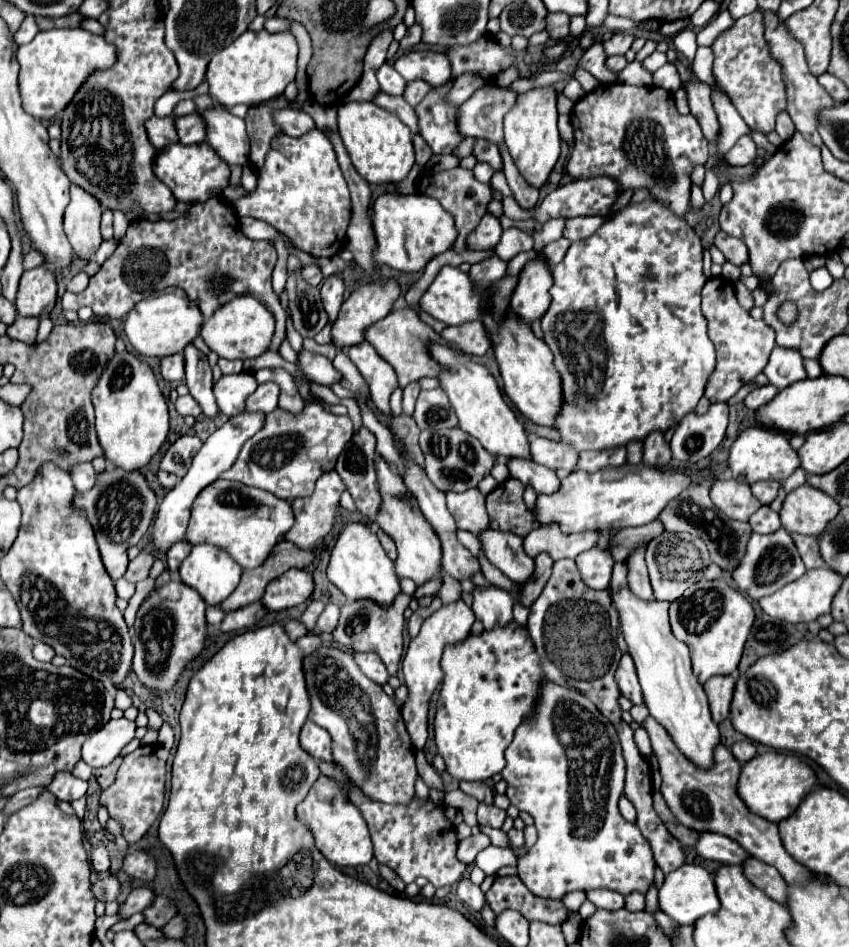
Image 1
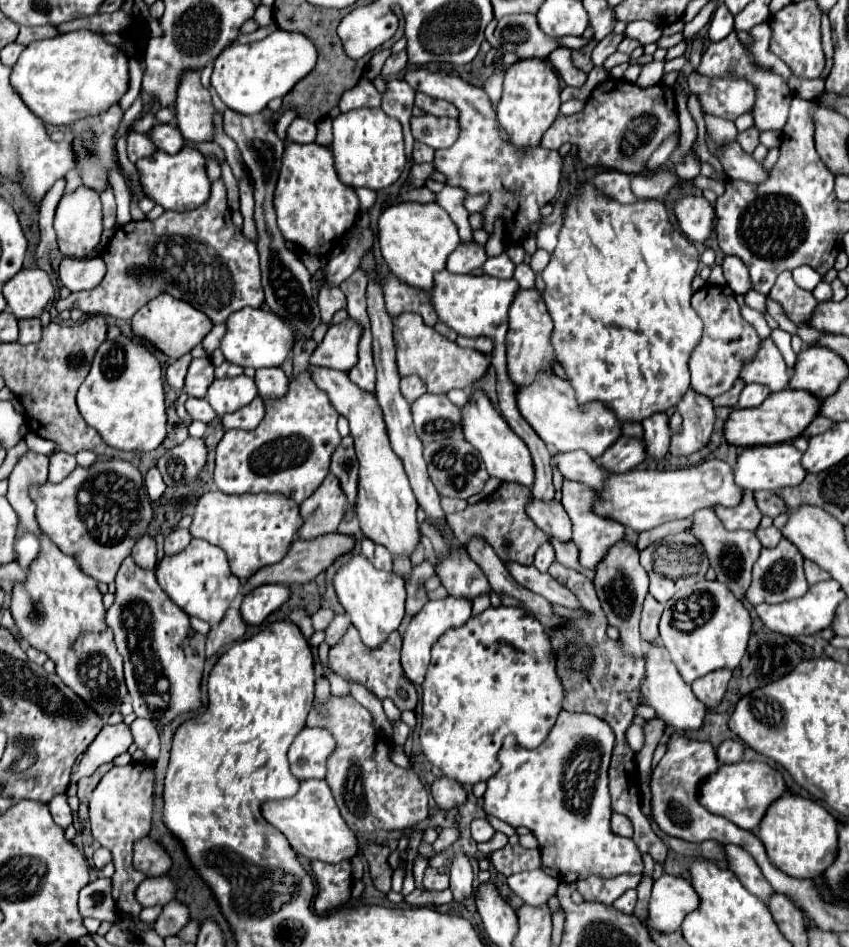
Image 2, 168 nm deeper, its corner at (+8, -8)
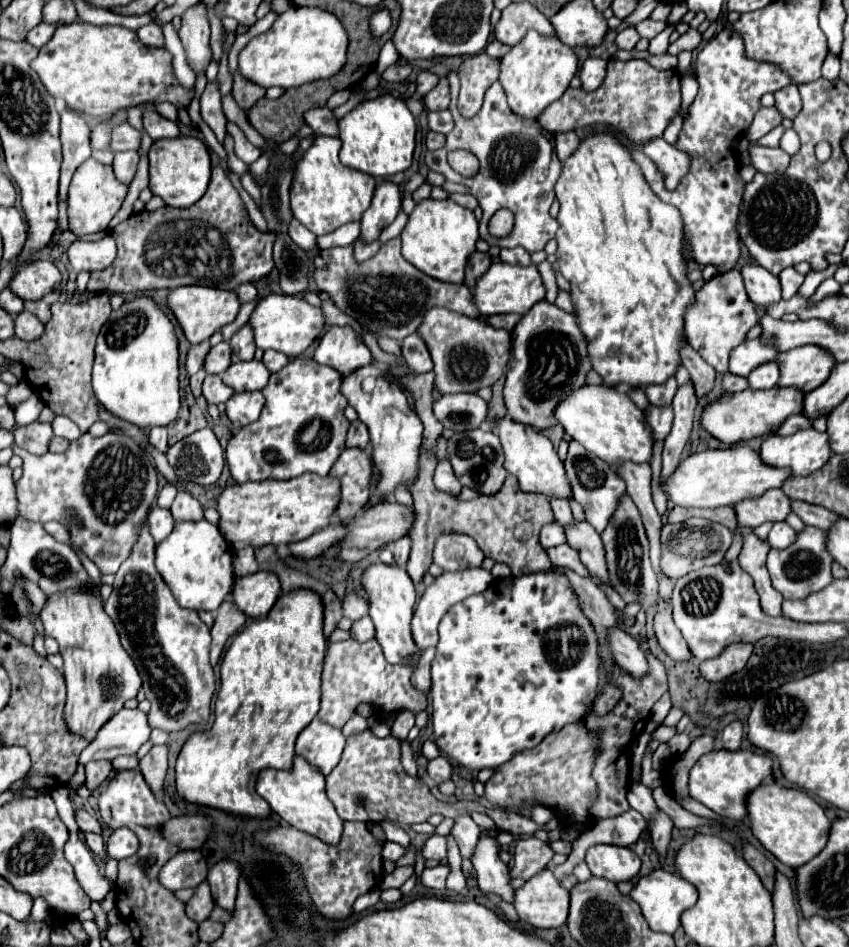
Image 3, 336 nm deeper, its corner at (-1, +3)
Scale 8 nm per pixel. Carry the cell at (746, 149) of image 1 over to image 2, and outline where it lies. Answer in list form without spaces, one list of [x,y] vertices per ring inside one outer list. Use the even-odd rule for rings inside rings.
[[[751,127],[751,129],[737,135],[737,143],[743,147],[743,151],[753,153],[755,147],[759,145],[759,135],[761,135],[761,131],[757,127]]]

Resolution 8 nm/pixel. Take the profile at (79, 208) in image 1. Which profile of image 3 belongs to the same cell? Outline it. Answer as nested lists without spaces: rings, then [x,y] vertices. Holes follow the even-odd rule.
[[[88,158],[84,164],[80,164],[80,168],[74,172],[74,178],[70,182],[68,230],[76,236],[96,234],[100,230],[106,230],[114,214],[120,210],[126,192],[128,192],[128,186],[124,186],[122,182],[116,182],[112,166],[104,166],[94,158]]]

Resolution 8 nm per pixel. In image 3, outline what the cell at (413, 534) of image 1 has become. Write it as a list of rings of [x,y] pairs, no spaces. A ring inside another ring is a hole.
[[[376,364],[362,366],[348,376],[342,376],[342,394],[348,404],[358,412],[358,420],[368,426],[372,464],[378,474],[376,490],[380,496],[390,496],[398,486],[412,488],[420,472],[420,446],[422,446],[422,422],[410,410],[404,392],[390,380],[388,372]]]

